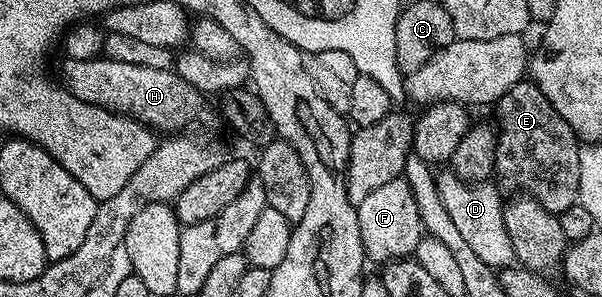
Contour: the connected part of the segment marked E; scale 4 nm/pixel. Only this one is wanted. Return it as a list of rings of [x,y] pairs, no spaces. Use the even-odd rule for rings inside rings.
[[[523,79],[495,103],[497,146],[495,177],[502,186],[534,197],[547,211],[560,215],[578,204],[579,151],[581,145],[572,127],[551,107],[547,95],[532,80]]]

